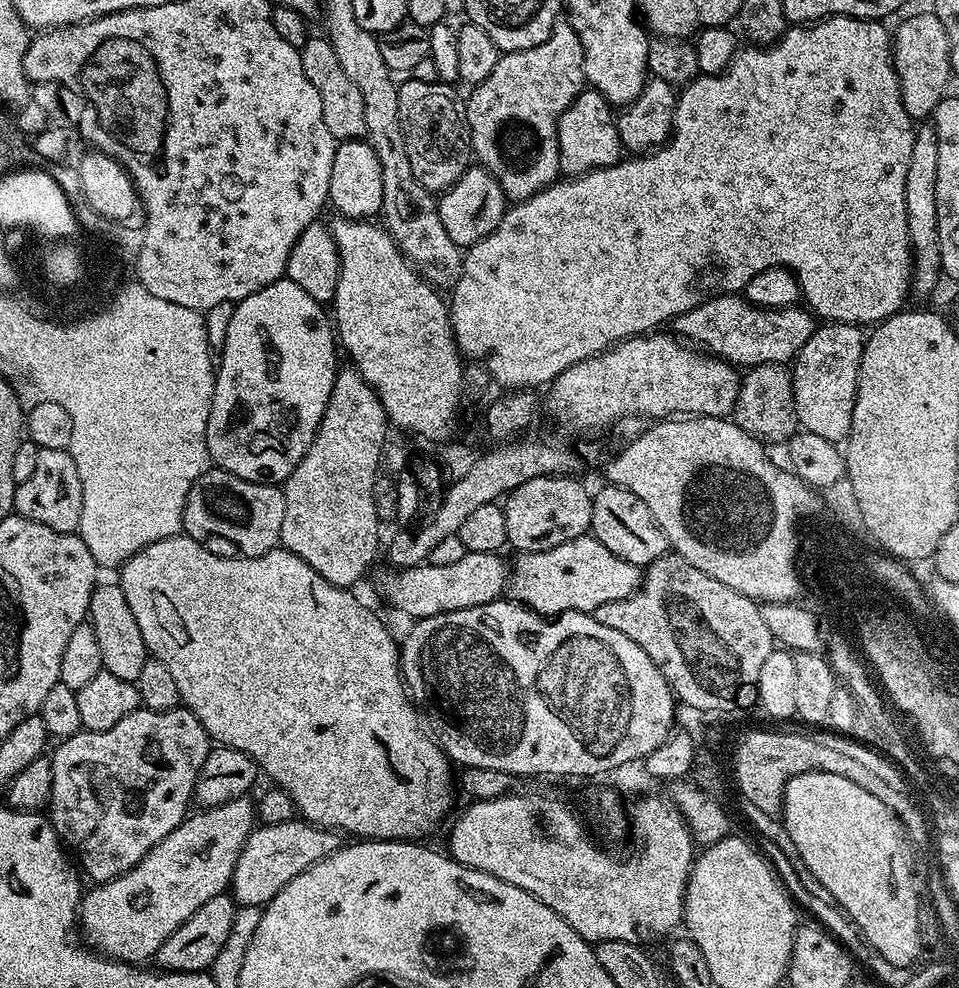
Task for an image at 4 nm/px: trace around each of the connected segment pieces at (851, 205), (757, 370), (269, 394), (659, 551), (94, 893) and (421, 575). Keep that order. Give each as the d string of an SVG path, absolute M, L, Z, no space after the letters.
M829 16L819 22L809 23L807 26L789 27L775 44L748 46L745 52L744 49L737 51L735 60L723 72L701 74L692 83L683 85L676 101L676 117L672 123L672 135L667 144L647 154L636 154L631 158L621 159L620 163L612 164L609 168L595 168L593 172L587 172L581 176L557 179L530 199L513 203L505 211L502 222L498 222L496 229L463 253L464 265L456 287L450 292L452 337L456 340L457 348L465 357L485 364L488 367L489 377L493 381L501 380L508 390L536 390L539 389L539 384L551 385L556 376L562 374L570 366L591 356L597 356L600 352L605 352L612 345L619 344L621 340L629 340L632 336L642 336L659 329L671 322L678 314L686 314L686 310L694 310L694 306L710 298L743 293L746 282L750 282L754 274L762 274L762 270L767 268L789 268L796 276L803 303L807 305L813 316L824 322L875 326L887 320L895 312L901 311L905 307L904 299L908 296L908 283L914 280L912 243L906 226L906 166L910 166L910 150L914 146L914 121L905 110L903 102L900 101L900 83L896 77L894 63L894 40L889 29L887 32L882 25L880 20L860 20L856 16Z
M759 364L743 373L738 390L736 405L732 407L731 419L746 434L765 446L783 445L798 431L796 407L794 406L794 386L788 364Z
M281 278L274 281L270 286L250 294L245 300L239 301L231 309L232 317L228 320L228 325L224 328L224 353L219 353L218 367L216 368L216 385L212 395L212 405L208 415L208 425L206 426L206 446L211 463L217 468L226 470L238 478L246 478L250 482L259 484L283 485L288 479L288 475L302 462L306 450L310 450L310 442L314 442L314 434L322 422L322 414L326 414L326 406L330 402L330 394L334 390L334 382L338 371L336 364L336 352L338 353L338 340L334 335L334 324L326 313L325 305L319 304L302 286L295 284L293 280Z
M609 483L607 487L592 497L591 535L602 542L610 554L618 554L618 558L626 558L626 562L631 564L647 566L665 555L670 548L668 539L658 526L654 514L650 514L646 502L642 502L638 494L617 484Z
M248 796L193 811L129 872L114 880L97 883L89 892L87 889L83 893L78 913L83 937L87 941L89 939L88 942L109 960L121 960L123 964L137 966L143 965L143 960L151 961L162 942L166 942L166 938L170 938L170 934L174 934L174 930L178 930L178 926L182 926L190 914L198 911L210 898L221 895L231 885L238 854L256 823L256 805Z
M467 552L454 566L434 566L427 562L415 564L412 568L396 568L380 576L380 592L400 612L412 616L413 621L425 620L438 614L454 610L466 610L474 606L489 604L505 595L504 587L510 584L510 564L503 560L503 555L495 552Z

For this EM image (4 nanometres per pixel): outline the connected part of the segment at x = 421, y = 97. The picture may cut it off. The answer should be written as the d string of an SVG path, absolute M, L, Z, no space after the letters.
M405 79L405 84L398 87L398 118L402 122L402 138L406 138L406 155L410 157L410 167L414 169L414 178L426 186L434 194L447 192L458 178L470 166L473 159L472 139L468 133L468 118L465 105L456 97L456 88L443 82L431 84L430 82L418 82L417 80Z

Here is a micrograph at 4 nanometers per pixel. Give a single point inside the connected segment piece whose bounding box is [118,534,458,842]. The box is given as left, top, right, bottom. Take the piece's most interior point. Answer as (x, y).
(299, 674)

